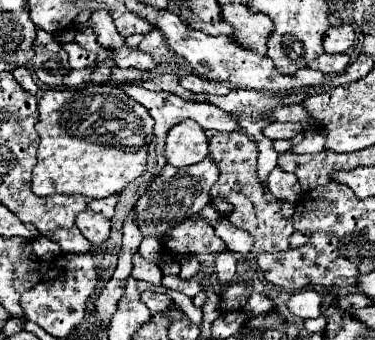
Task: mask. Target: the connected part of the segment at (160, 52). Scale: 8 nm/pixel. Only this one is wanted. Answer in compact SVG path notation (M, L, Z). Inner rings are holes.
M153 28L153 30L143 38L143 42L139 44L139 48L145 50L145 52L149 52L157 62L163 62L163 58L171 58L171 56L173 56L173 52L167 48L165 38L161 36L161 32L159 32L157 28Z

